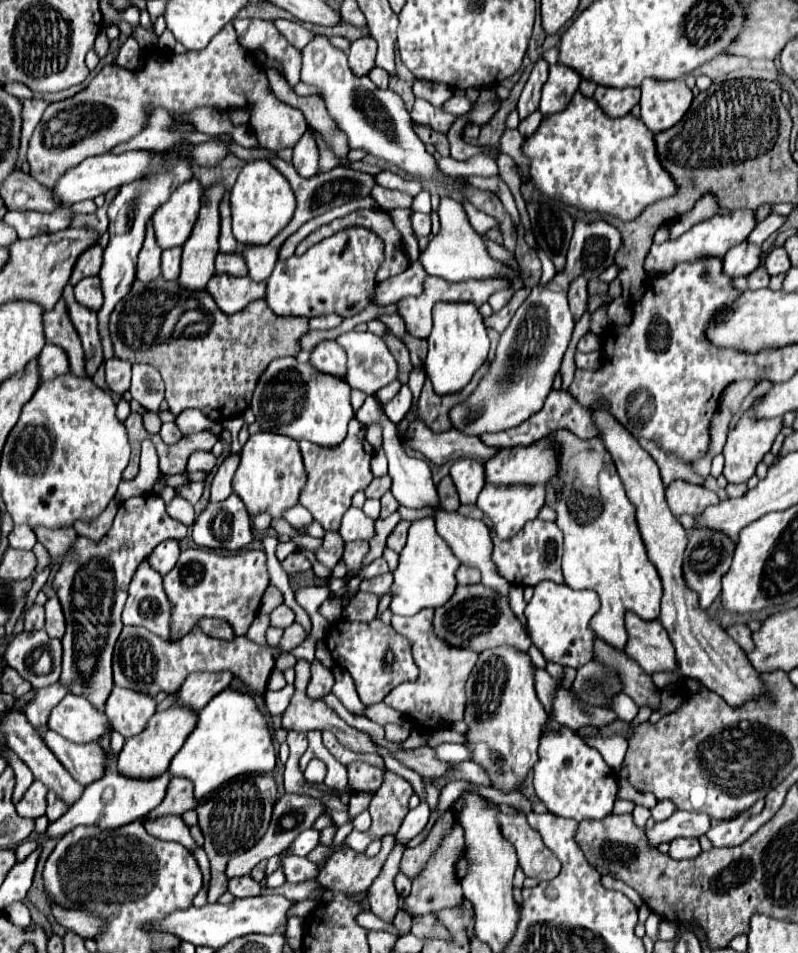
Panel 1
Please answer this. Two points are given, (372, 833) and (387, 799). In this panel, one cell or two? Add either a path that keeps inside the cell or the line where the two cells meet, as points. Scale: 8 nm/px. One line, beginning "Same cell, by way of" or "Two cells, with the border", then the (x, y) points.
Same cell, by way of (374, 831), (387, 808)

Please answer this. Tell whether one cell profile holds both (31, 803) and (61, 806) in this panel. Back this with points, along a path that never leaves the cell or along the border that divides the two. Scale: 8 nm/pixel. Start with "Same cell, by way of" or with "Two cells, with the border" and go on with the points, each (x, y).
Two cells, with the border (46, 816), (46, 796), (48, 790)

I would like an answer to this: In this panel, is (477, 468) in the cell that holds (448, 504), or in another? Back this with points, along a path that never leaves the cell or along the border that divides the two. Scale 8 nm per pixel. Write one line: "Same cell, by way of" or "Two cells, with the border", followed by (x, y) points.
Two cells, with the border (448, 476), (451, 476), (451, 479), (455, 484), (460, 502), (462, 504)

